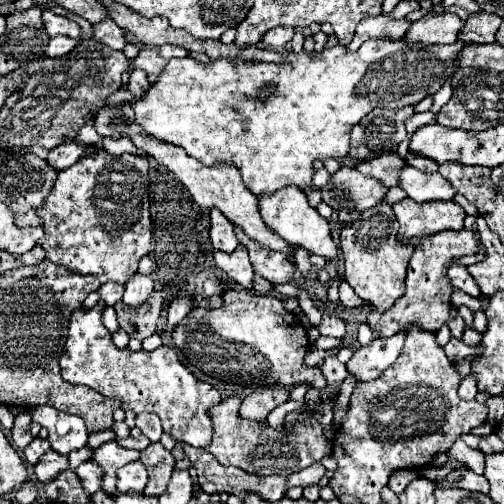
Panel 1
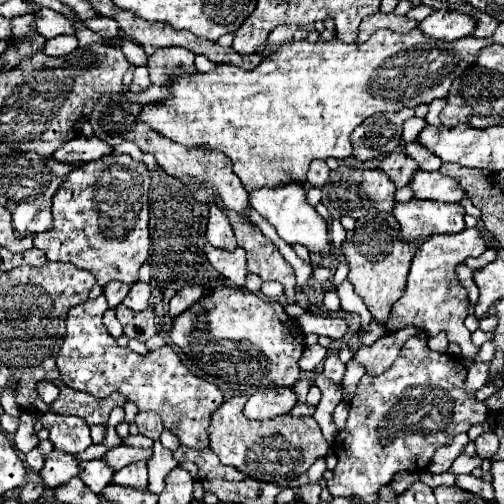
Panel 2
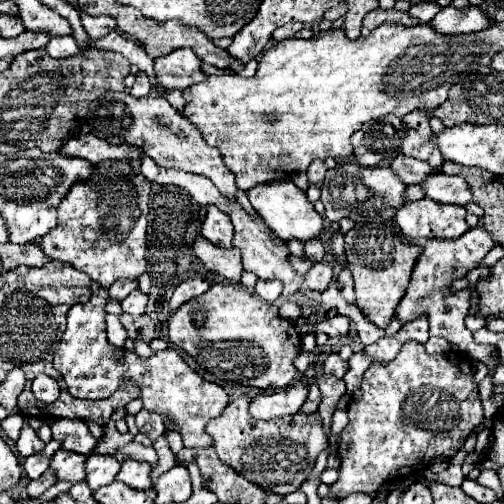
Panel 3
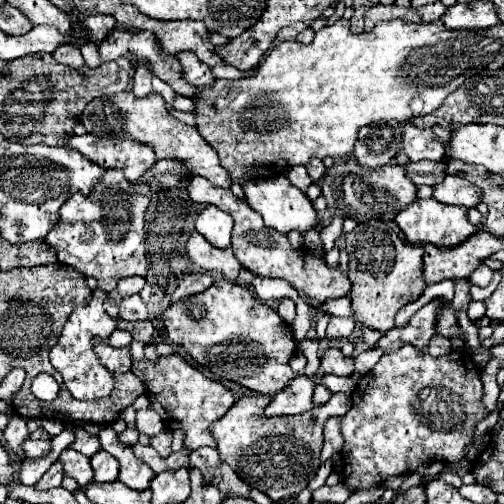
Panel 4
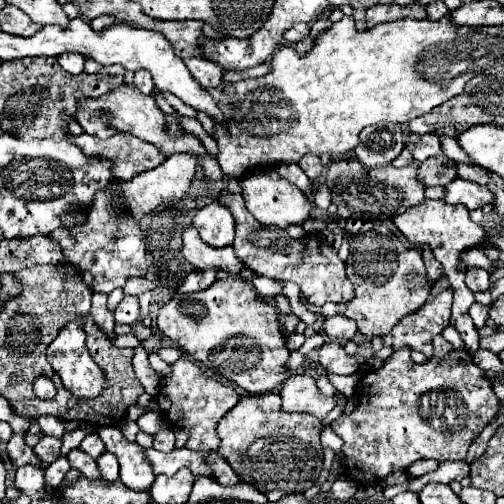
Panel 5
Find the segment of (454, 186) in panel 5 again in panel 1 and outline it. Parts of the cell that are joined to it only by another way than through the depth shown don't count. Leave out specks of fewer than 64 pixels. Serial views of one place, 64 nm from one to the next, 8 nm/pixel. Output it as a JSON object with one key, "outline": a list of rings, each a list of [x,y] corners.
{"outline":[[[410,164],[398,170],[398,186],[412,198],[414,202],[428,202],[428,200],[452,200],[456,190],[444,180],[438,172],[424,174],[412,168]]]}

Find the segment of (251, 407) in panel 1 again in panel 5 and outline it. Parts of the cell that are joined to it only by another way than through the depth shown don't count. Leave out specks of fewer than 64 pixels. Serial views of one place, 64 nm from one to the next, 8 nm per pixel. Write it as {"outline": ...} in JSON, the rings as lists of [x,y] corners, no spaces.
{"outline":[[[294,374],[282,388],[282,412],[312,412],[324,418],[336,406],[332,396],[320,396],[316,380],[308,374]]]}

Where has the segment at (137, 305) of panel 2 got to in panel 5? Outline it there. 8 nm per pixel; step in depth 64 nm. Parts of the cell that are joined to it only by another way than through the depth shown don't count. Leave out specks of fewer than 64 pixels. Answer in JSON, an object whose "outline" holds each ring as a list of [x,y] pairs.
{"outline":[[[124,296],[124,300],[114,310],[116,324],[136,324],[140,316],[138,296]]]}

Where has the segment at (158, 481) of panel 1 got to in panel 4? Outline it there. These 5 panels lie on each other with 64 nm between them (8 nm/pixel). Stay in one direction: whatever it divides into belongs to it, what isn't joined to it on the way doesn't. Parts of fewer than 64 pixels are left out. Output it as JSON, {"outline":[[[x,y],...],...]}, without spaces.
{"outline":[[[162,430],[158,436],[154,436],[154,438],[150,440],[150,446],[156,448],[162,458],[166,458],[166,456],[172,452],[172,450],[170,450],[170,444],[172,444],[172,434],[170,434],[170,430]]]}

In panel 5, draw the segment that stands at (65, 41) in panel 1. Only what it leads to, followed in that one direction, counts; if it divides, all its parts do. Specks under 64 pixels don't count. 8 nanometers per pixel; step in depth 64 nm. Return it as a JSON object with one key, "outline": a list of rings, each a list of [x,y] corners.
{"outline":[[[64,52],[64,54],[56,56],[56,60],[70,74],[80,74],[84,70],[84,56],[80,56],[76,52]]]}

